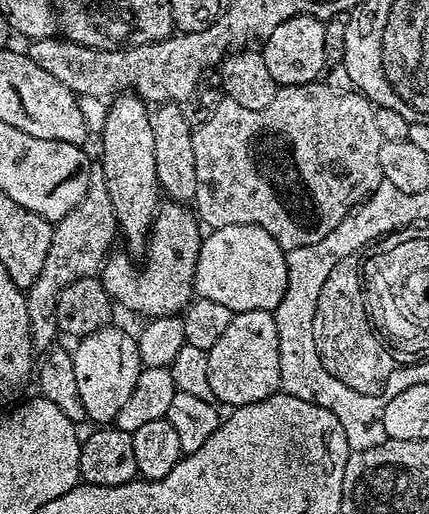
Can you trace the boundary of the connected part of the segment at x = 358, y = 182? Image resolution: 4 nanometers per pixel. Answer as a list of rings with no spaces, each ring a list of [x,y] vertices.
[[[313,82],[310,84],[286,84],[277,87],[274,98],[262,106],[262,110],[246,110],[246,106],[238,106],[238,102],[224,98],[221,99],[218,110],[202,122],[202,126],[194,129],[194,174],[196,175],[196,198],[194,201],[194,211],[201,223],[209,229],[221,228],[222,226],[262,226],[278,246],[285,250],[291,250],[300,246],[310,246],[311,243],[321,241],[330,231],[348,214],[353,207],[367,198],[370,193],[378,187],[384,180],[382,166],[378,162],[378,150],[382,150],[384,138],[379,133],[377,119],[375,117],[376,108],[371,100],[360,95],[353,90],[351,92],[335,92],[328,88],[327,83]]]

